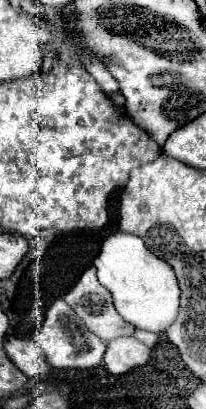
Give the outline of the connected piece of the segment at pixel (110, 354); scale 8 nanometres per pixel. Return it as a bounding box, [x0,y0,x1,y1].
[103,338,151,376]

